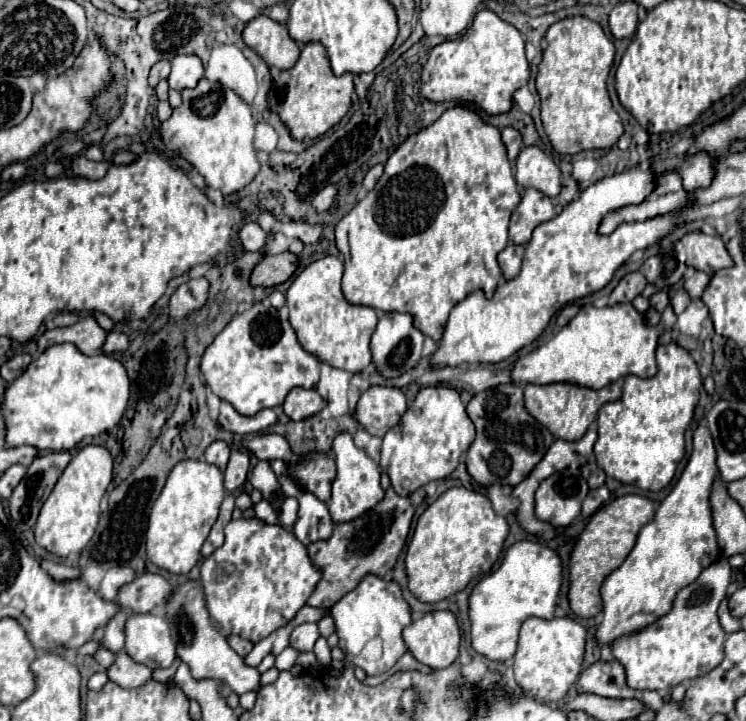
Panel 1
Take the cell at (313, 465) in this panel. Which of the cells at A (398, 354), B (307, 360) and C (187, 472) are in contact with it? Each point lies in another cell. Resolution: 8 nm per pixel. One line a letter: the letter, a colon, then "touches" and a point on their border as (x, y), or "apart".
A: apart
B: apart
C: apart

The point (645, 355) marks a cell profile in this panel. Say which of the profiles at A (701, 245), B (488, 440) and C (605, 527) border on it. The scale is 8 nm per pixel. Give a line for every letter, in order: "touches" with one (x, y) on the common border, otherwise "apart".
A: apart
B: touches (516, 384)
C: apart

